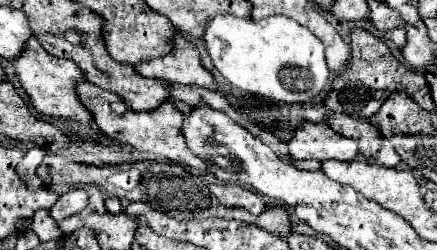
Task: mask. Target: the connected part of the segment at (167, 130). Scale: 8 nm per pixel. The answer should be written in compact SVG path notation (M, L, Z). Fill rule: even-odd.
M87 80L77 82L75 92L77 92L81 104L93 114L93 122L97 124L97 128L103 134L107 134L109 138L113 138L121 144L129 144L143 152L159 154L175 164L189 164L193 168L207 170L207 166L203 166L201 160L195 154L191 154L187 144L183 144L183 136L179 136L179 124L183 122L183 114L171 102L163 102L161 106L157 106L151 112L133 112L133 108L129 108L129 104L121 96L117 96L115 92L101 90Z

